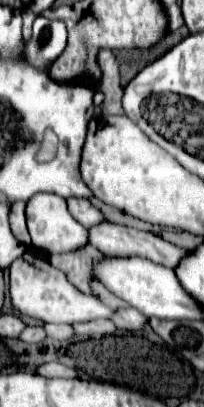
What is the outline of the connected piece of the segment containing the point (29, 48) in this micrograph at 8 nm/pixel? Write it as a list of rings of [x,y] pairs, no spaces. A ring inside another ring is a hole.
[[[38,16],[30,40],[24,40],[24,60],[38,70],[48,70],[64,52],[66,40],[68,30],[64,20],[48,20]]]

